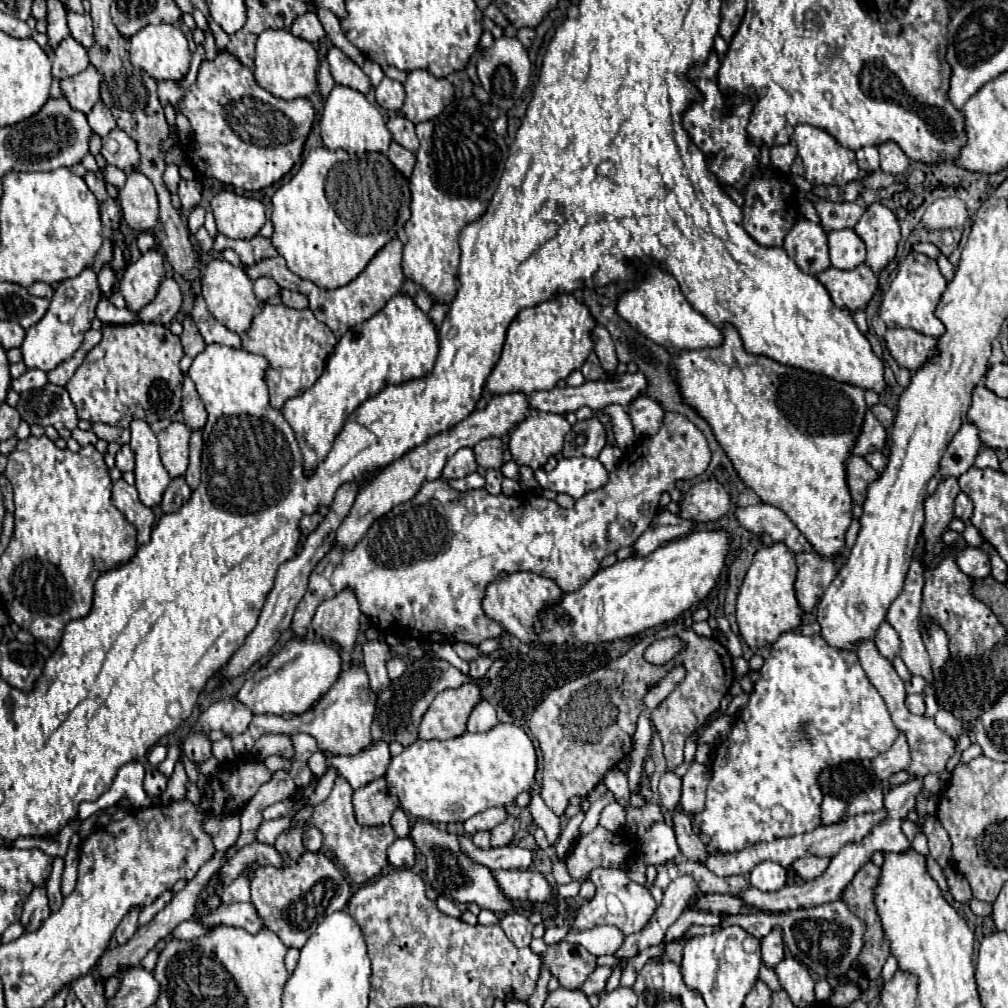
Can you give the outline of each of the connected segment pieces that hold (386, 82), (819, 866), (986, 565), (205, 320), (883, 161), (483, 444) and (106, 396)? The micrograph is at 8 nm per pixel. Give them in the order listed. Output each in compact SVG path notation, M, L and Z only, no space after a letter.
M384 77L382 83L376 87L376 101L386 111L398 111L404 103L404 85Z
M806 855L806 857L800 857L792 863L794 871L804 879L804 881L812 881L816 877L820 877L826 867L828 867L830 859L828 857L818 857L818 855Z
M970 545L960 547L956 553L956 565L962 573L966 573L974 579L982 579L982 577L990 575L990 559L978 547L970 547Z
M198 295L194 299L194 307L190 311L190 317L194 319L196 327L200 329L204 341L208 345L212 343L218 343L218 345L224 345L224 347L232 347L232 349L240 349L240 337L238 333L226 329L222 323L218 323L210 311L206 309L206 303L204 303L204 298L202 295Z
M884 143L878 147L880 151L880 169L888 175L900 175L910 165L910 159L902 153L896 143Z
M490 437L490 439L482 439L480 443L474 445L474 455L476 455L476 463L484 469L492 467L498 469L500 463L504 461L504 449L502 449L502 439L498 437Z
M132 323L132 325L104 325L102 341L86 355L84 363L78 367L74 377L66 383L66 391L76 407L78 419L92 423L108 423L114 427L128 427L130 419L146 419L154 423L160 419L170 419L180 409L182 399L182 371L180 359L184 357L180 337L172 335L164 325L152 323Z

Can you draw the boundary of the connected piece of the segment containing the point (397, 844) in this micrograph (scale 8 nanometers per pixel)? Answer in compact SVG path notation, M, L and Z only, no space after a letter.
M396 839L388 847L388 863L392 867L412 867L414 865L414 843L410 839Z

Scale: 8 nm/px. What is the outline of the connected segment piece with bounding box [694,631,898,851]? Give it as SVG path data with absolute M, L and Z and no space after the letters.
M796 631L782 633L778 637L778 641L770 647L770 657L764 661L764 665L760 669L760 679L754 683L754 689L750 693L748 705L740 711L740 715L738 715L730 735L726 737L726 741L722 741L722 745L714 753L714 759L712 759L712 779L710 779L710 785L708 785L706 805L704 805L704 809L700 813L694 815L694 825L698 827L698 831L710 835L712 847L716 847L720 851L740 851L742 847L748 847L750 843L760 843L760 841L770 841L770 839L778 839L778 837L786 837L786 835L798 835L798 833L812 831L814 827L818 827L818 807L822 803L822 793L820 793L820 787L818 787L820 771L826 769L826 767L838 765L842 761L874 759L880 753L886 753L894 745L896 737L898 737L898 729L894 727L894 723L892 723L892 719L890 719L890 715L886 711L886 705L884 705L880 693L866 679L866 673L860 667L858 657L852 651L832 647L820 635L806 637L806 635L796 633Z

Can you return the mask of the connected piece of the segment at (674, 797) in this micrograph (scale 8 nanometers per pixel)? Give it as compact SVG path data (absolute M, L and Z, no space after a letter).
M666 771L660 779L660 787L658 787L658 795L660 795L660 803L662 807L666 807L668 811L674 811L674 807L678 807L678 799L680 799L680 777L674 775L674 771Z

